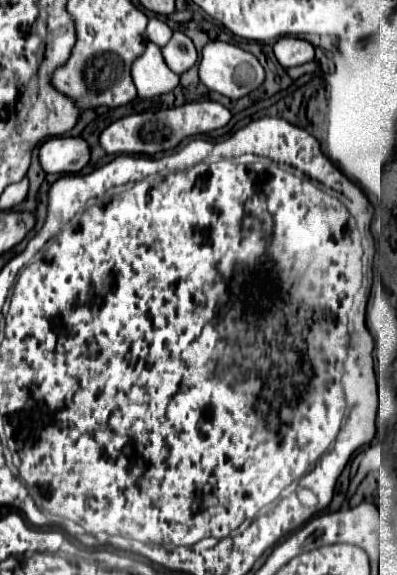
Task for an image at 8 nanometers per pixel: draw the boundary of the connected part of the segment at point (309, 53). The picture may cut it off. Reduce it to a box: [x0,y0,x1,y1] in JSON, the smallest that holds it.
[274,37,314,69]

